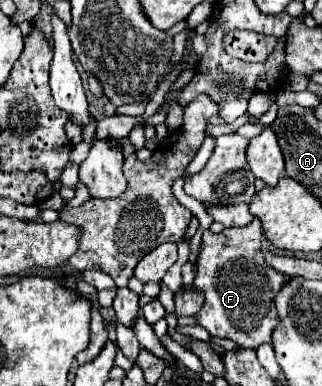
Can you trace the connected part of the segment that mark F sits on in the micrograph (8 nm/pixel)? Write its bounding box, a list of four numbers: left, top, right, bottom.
[193,219,291,349]

